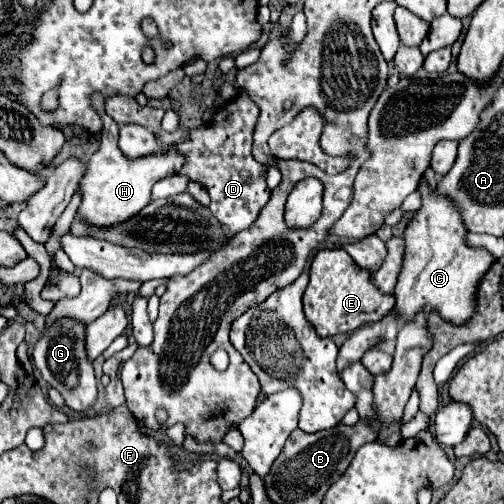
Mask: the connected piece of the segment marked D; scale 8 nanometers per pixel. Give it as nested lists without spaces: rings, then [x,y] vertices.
[[[239,92],[239,98],[221,106],[209,124],[195,128],[187,142],[177,144],[177,150],[187,158],[179,174],[185,174],[207,188],[211,196],[211,212],[231,234],[251,228],[271,196],[271,190],[265,184],[265,166],[251,156],[251,140],[257,120],[259,108],[245,92]]]

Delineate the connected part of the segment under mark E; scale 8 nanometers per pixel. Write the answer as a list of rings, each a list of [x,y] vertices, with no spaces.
[[[337,248],[319,250],[315,254],[309,270],[309,284],[305,288],[303,306],[307,320],[317,330],[317,336],[333,336],[339,332],[353,332],[363,324],[385,318],[395,306],[395,298],[391,294],[379,292],[371,284],[371,274],[359,268],[345,250]]]

